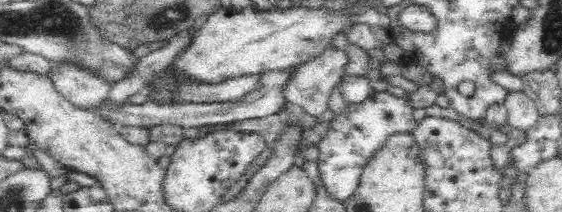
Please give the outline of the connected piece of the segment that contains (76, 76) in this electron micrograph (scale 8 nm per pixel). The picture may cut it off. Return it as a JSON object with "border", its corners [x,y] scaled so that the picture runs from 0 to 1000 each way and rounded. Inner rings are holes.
{"border":[[[98,307],[85,354],[98,420],[125,491],[149,524],[174,519],[189,481],[199,401],[135,307]]]}

